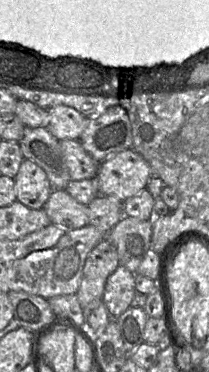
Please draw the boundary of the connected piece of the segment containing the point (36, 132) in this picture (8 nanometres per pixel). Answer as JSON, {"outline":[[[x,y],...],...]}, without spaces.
{"outline":[[[25,127],[19,143],[24,159],[33,161],[46,172],[52,189],[65,190],[72,179],[60,149],[60,141],[47,128]]]}

